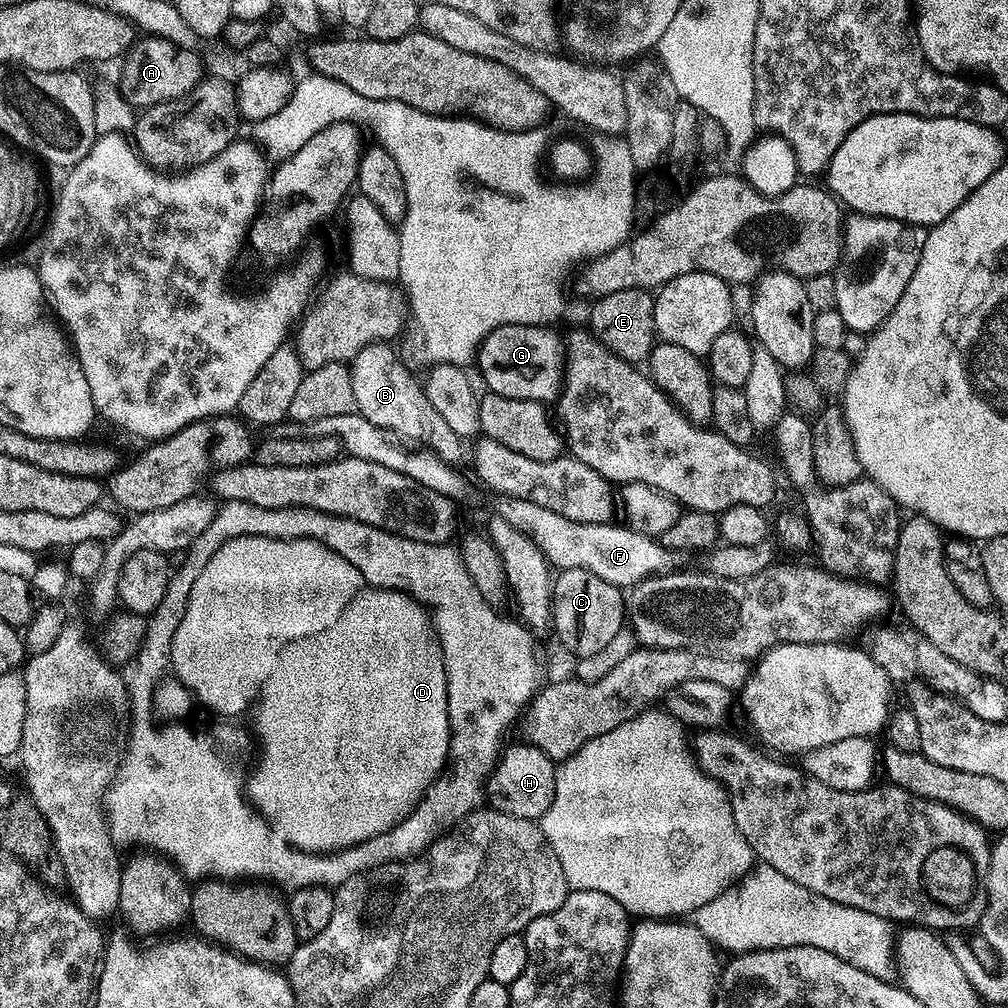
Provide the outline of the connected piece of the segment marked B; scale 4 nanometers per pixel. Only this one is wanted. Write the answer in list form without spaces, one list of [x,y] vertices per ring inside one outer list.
[[[388,342],[367,344],[350,361],[356,412],[366,418],[366,422],[374,422],[374,426],[382,426],[388,432],[396,433],[413,445],[423,446],[446,461],[460,462],[464,456],[465,441],[450,430],[449,423],[434,410],[427,398],[425,385],[412,377],[411,370],[396,357],[392,347]]]

